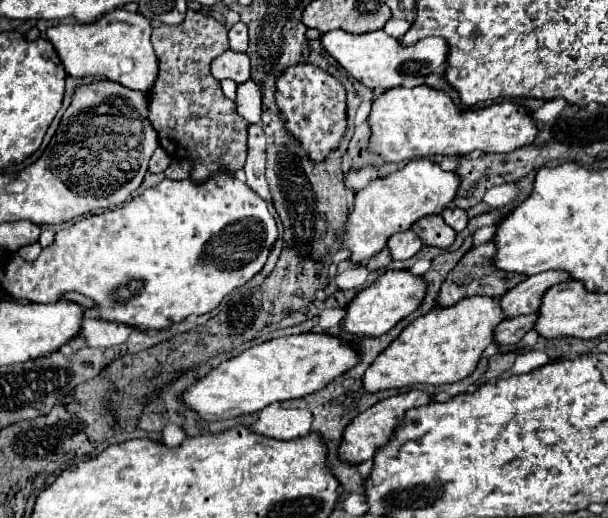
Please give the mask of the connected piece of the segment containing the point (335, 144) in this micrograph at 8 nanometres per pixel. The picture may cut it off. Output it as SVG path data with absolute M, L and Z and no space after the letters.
M311 62L295 64L285 68L277 78L275 102L285 122L285 130L301 144L313 164L323 162L339 148L347 134L347 92L341 80Z

